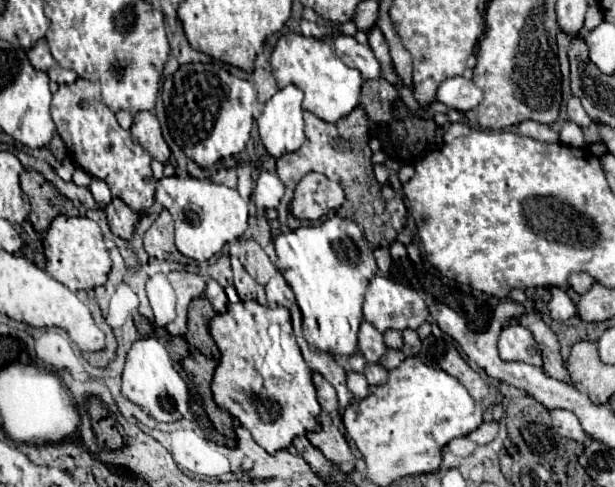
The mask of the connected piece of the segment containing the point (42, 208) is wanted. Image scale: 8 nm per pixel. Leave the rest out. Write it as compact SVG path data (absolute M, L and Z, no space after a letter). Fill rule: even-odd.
M26 169L20 175L20 185L22 185L22 191L30 199L30 205L32 205L30 221L38 233L44 233L50 227L54 217L78 213L72 201L60 195L40 173Z

